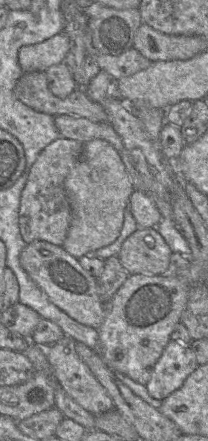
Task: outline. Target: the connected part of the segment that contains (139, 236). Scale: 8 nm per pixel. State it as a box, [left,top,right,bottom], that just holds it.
[117,227,172,275]

